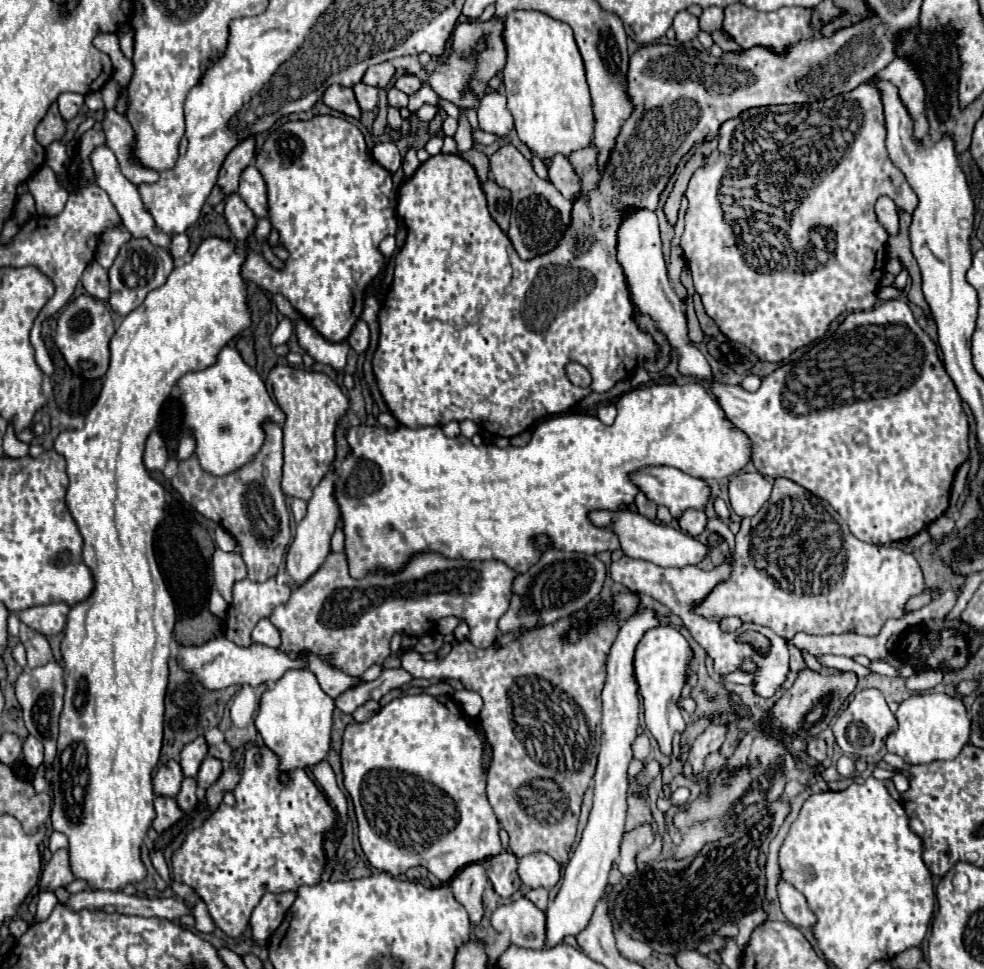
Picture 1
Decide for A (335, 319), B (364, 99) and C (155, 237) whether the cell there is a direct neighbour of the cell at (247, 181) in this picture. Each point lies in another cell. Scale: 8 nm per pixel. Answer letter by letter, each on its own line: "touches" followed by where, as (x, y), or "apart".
A: touches (266, 188)
B: apart
C: apart

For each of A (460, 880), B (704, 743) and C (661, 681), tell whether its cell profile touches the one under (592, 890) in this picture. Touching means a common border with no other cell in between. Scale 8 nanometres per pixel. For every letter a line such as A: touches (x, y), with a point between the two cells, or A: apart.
A: apart
B: apart
C: touches (634, 657)

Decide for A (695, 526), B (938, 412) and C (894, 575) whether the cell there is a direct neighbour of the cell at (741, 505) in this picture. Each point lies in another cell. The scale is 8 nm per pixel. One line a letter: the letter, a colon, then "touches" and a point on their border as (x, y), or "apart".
A: apart
B: touches (763, 475)
C: touches (764, 503)

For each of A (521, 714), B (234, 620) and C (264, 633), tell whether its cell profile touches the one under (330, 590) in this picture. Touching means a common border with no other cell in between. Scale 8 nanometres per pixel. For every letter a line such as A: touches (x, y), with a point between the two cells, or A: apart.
A: touches (482, 647)
B: touches (281, 603)
C: touches (277, 630)

